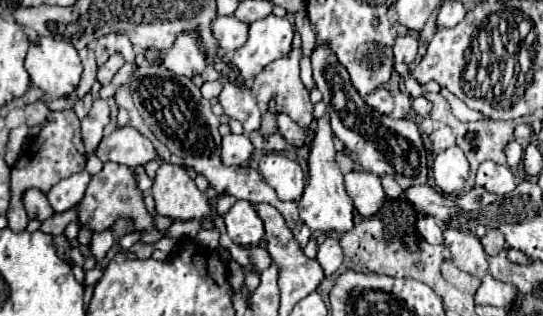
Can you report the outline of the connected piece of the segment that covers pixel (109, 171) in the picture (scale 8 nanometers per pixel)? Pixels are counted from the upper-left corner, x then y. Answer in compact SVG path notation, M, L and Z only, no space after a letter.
M106 162L104 168L102 168L102 172L96 174L96 176L92 176L92 180L88 184L88 190L86 190L86 194L84 194L82 202L80 202L80 218L78 218L78 224L80 226L88 226L92 232L100 232L100 230L112 228L112 224L120 216L132 218L134 224L136 224L136 230L146 230L146 234L142 236L142 242L154 244L154 242L158 242L162 238L160 232L154 228L154 222L152 222L150 212L144 206L142 192L136 186L134 170L130 166L124 166L124 164Z

